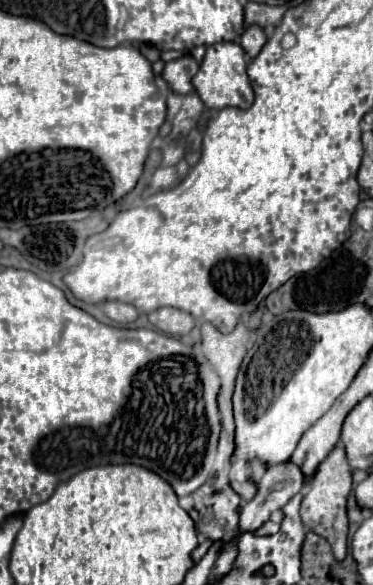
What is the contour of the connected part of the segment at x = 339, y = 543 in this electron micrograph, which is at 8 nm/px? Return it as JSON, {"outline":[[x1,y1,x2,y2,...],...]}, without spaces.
{"outline":[[337,447,317,467,311,489,301,503,303,525,309,531,313,531,329,541,337,561,343,561,347,555,347,497,349,497,349,491,351,491,351,469,345,459,345,451,341,447]]}

